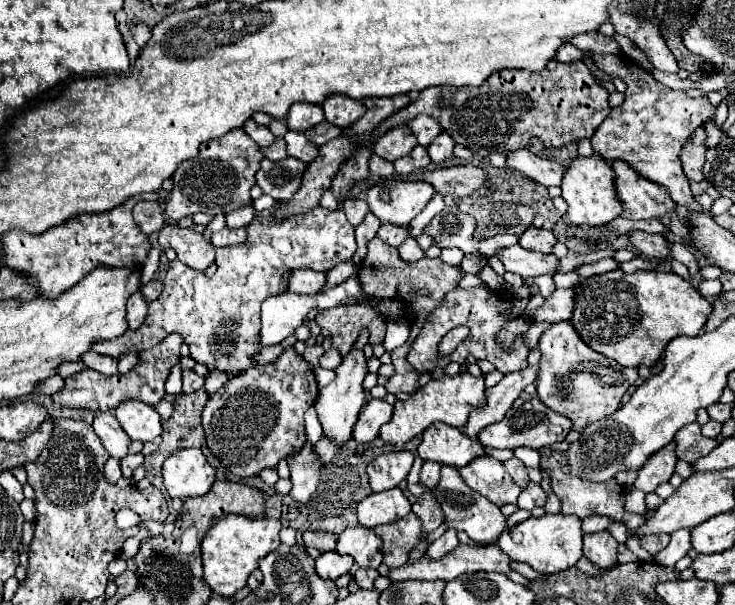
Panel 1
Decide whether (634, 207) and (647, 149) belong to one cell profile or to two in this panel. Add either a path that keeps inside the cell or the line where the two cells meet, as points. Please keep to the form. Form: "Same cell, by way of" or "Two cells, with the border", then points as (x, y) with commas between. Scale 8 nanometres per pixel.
Two cells, with the border (617, 160), (627, 162), (628, 166), (631, 166), (632, 170), (637, 171), (639, 175), (667, 189)

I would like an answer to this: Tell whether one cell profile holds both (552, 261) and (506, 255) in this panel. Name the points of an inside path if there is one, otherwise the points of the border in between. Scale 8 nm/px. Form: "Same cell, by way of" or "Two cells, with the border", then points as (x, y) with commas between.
Same cell, by way of (550, 265)

